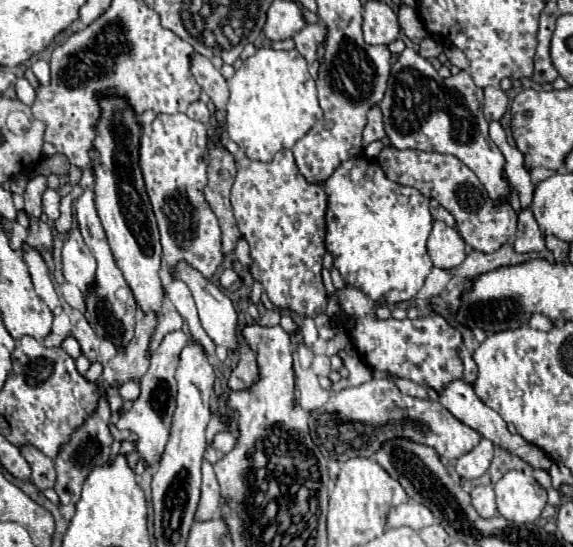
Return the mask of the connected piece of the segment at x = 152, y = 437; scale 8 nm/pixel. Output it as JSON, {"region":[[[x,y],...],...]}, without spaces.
{"region":[[[180,330],[164,336],[162,344],[150,358],[150,368],[148,368],[146,376],[142,376],[140,396],[132,402],[132,408],[128,412],[124,412],[116,422],[116,428],[124,428],[124,430],[130,430],[136,434],[136,438],[138,438],[136,450],[140,454],[140,460],[146,466],[156,466],[160,462],[160,458],[164,454],[164,446],[170,438],[170,426],[172,426],[172,418],[174,418],[174,410],[176,410],[174,372],[176,372],[180,350],[186,346],[186,340],[190,340],[190,338]]]}

